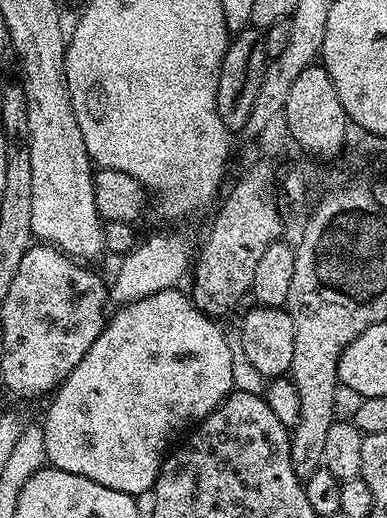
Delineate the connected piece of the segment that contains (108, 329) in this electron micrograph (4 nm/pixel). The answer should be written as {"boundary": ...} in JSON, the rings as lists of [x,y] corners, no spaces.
{"boundary":[[[180,288],[154,292],[152,296],[146,296],[142,300],[127,302],[125,306],[119,307],[115,312],[117,314],[113,318],[111,315],[105,321],[104,330],[98,336],[98,340],[94,340],[94,344],[90,344],[90,352],[86,352],[86,356],[82,356],[82,360],[76,365],[74,372],[70,372],[67,380],[60,383],[51,399],[53,402],[48,406],[48,415],[42,419],[42,425],[46,436],[48,461],[51,465],[66,472],[74,472],[78,476],[86,476],[98,484],[106,484],[106,488],[138,495],[155,487],[160,464],[173,445],[172,437],[180,433],[183,435],[189,428],[195,427],[207,414],[214,412],[214,408],[218,408],[218,404],[222,404],[224,397],[232,393],[234,387],[232,385],[230,344],[228,343],[228,334],[225,331],[220,331],[216,327],[219,325],[199,310],[191,297],[185,291],[183,294]]]}

